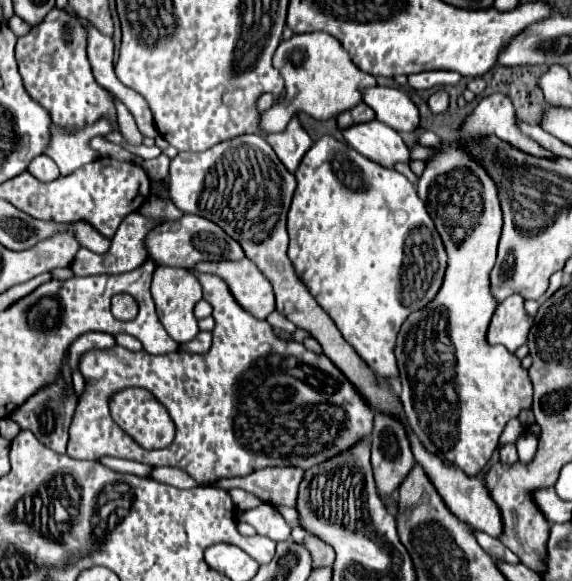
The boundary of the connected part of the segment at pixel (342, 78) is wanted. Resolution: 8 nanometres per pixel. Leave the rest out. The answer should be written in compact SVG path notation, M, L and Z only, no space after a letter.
M302 33L282 41L274 55L274 67L286 81L286 107L306 111L314 119L332 119L362 103L362 91L376 87L374 75L360 71L350 55L328 33Z

